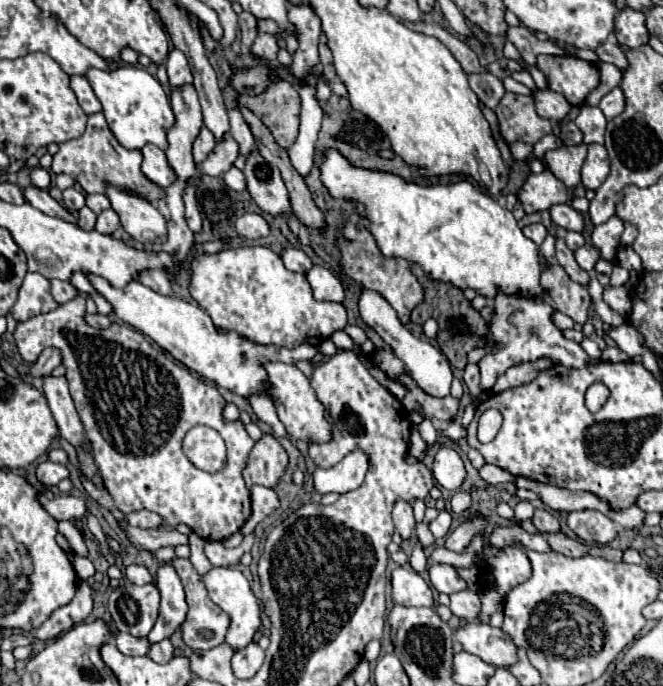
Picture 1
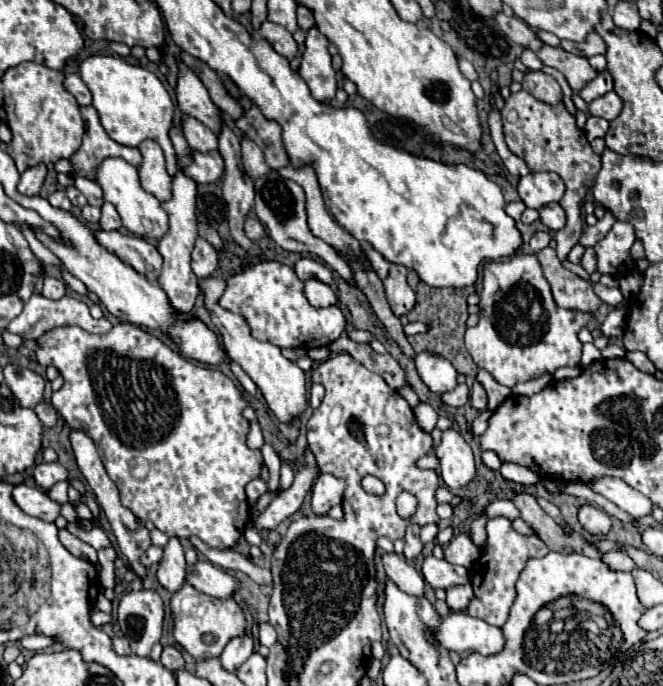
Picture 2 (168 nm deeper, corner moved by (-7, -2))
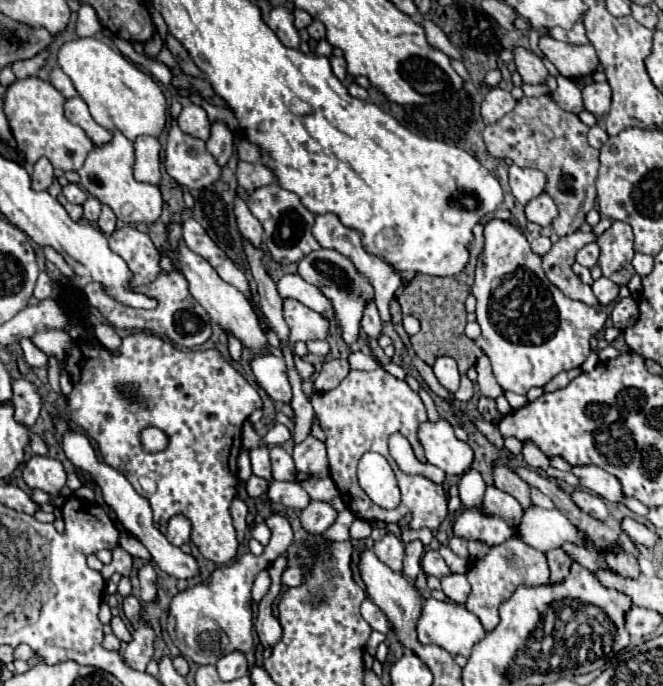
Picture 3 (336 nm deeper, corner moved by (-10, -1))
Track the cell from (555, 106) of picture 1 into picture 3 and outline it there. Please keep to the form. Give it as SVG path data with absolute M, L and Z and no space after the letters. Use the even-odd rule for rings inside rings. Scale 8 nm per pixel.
M518 46L514 48L514 64L518 74L522 76L524 82L528 84L542 84L548 78L548 70L544 62L530 50Z

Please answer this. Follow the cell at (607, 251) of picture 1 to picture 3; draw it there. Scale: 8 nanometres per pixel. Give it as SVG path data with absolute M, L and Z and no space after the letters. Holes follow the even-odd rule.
M614 220L612 226L596 240L600 246L598 266L602 268L602 274L618 286L626 286L634 276L634 268L630 264L634 256L632 240L634 236L630 224L618 220Z

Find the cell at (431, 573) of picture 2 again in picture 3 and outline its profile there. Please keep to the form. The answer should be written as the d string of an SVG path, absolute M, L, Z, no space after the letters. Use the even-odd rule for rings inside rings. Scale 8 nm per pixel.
M426 550L424 552L424 556L422 556L422 570L426 574L436 576L436 578L442 578L442 576L448 576L450 574L450 568L446 566L446 562L438 554L438 550Z

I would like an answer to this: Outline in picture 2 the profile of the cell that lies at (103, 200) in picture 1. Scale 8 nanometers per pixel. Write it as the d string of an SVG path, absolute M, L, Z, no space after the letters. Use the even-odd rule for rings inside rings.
M75 177L75 187L87 197L87 201L91 205L95 205L95 207L103 205L103 201L105 201L103 199L103 191L101 191L101 187L95 181L89 181L85 177Z

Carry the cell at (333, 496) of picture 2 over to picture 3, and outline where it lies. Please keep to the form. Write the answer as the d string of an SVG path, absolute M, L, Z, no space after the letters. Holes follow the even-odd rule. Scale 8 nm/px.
M312 500L310 506L300 514L302 528L312 536L322 534L330 524L334 524L334 520L336 520L336 512L328 502Z

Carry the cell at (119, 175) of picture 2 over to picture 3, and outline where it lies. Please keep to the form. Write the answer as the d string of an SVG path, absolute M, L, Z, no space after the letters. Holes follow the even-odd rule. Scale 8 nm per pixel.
M114 130L112 140L104 146L94 146L86 160L84 166L78 170L80 176L80 186L86 190L90 196L98 198L102 204L110 206L112 212L116 214L118 220L126 224L138 224L138 222L156 222L162 212L162 194L158 186L138 182L132 176L132 164L134 164L134 148L132 142L120 132Z

